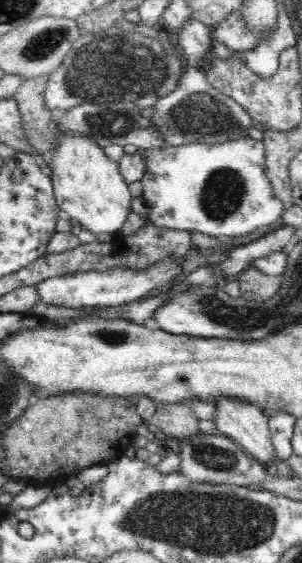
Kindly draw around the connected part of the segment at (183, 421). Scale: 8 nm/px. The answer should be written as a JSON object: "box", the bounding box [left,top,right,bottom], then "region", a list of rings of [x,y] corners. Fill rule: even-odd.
{"box":[147,403,200,439],"region":[[[159,403],[147,423],[154,424],[170,438],[185,439],[200,432],[199,420],[189,404]]]}

